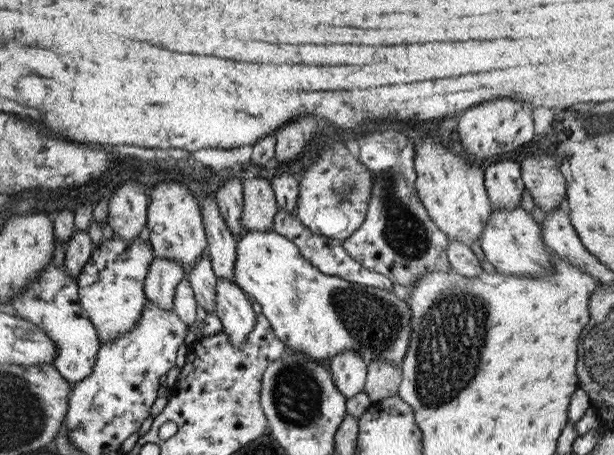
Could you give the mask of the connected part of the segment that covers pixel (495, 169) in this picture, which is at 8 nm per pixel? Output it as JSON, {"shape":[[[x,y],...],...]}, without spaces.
{"shape":[[[504,158],[488,164],[483,170],[483,184],[492,210],[510,209],[514,206],[520,206],[520,195],[524,187],[519,174],[519,164],[514,160]]]}

